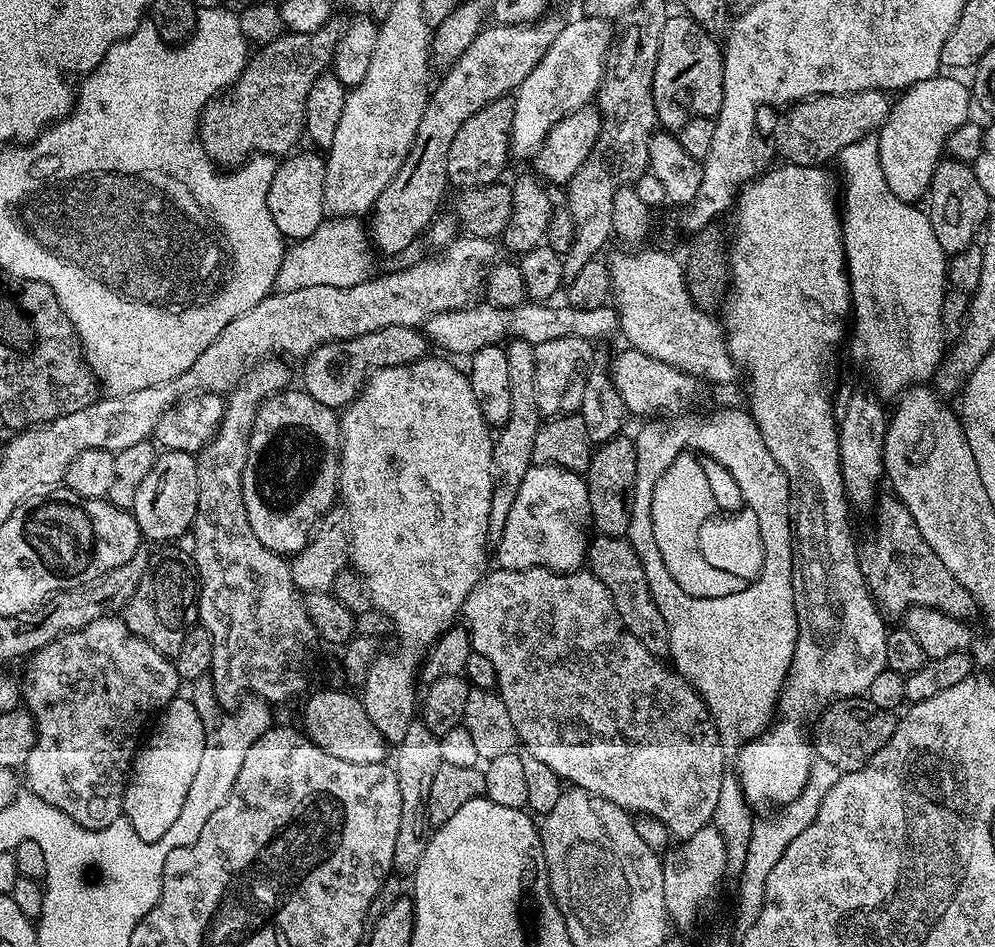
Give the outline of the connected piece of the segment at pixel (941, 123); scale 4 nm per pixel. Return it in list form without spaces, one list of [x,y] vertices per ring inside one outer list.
[[[937,74],[903,89],[899,93],[900,101],[891,105],[891,112],[879,128],[876,136],[878,158],[882,162],[882,174],[886,174],[886,186],[890,186],[894,194],[905,198],[927,197],[946,138],[958,130],[958,126],[969,123],[969,85],[952,76],[955,75]]]

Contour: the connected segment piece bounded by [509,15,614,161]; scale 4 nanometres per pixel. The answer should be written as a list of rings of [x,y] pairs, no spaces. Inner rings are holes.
[[[589,15],[582,16],[582,18],[574,21],[567,21],[561,33],[554,38],[553,45],[539,60],[538,65],[520,83],[514,94],[513,104],[515,108],[509,136],[509,151],[515,159],[516,157],[520,160],[528,159],[528,161],[533,159],[537,150],[544,144],[550,130],[562,118],[587,107],[595,99],[614,44],[614,28],[612,32],[612,27],[613,25],[609,21]]]

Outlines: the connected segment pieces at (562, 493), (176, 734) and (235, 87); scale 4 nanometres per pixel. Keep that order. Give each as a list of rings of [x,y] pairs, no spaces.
[[[533,464],[530,470],[526,470],[526,478],[514,489],[512,505],[508,508],[508,517],[504,520],[504,529],[500,532],[500,545],[495,545],[494,560],[497,565],[506,570],[526,570],[527,568],[549,568],[552,572],[578,572],[585,567],[588,559],[588,546],[590,543],[590,498],[588,497],[587,479],[579,472],[572,472],[569,468],[559,468],[556,464]]]
[[[177,696],[172,699],[167,707],[161,711],[159,719],[160,722],[152,736],[145,745],[144,743],[141,745],[133,759],[123,796],[125,819],[131,822],[135,833],[143,841],[151,844],[162,838],[181,814],[190,785],[194,782],[194,777],[198,774],[198,769],[202,764],[202,753],[205,749],[205,724],[202,722],[201,715],[198,714],[195,701],[189,697],[186,699],[183,696]]]
[[[331,27],[318,30],[314,34],[298,34],[297,32],[285,31],[283,36],[280,36],[274,42],[263,45],[259,49],[260,52],[249,59],[248,64],[244,67],[243,74],[240,75],[240,79],[232,85],[231,88],[220,93],[219,96],[209,100],[207,106],[204,108],[204,114],[200,118],[200,130],[198,133],[198,139],[201,144],[204,145],[206,154],[212,159],[212,163],[217,166],[240,166],[244,161],[253,156],[275,156],[277,158],[283,157],[285,154],[291,153],[296,143],[299,142],[300,136],[305,135],[306,129],[304,126],[304,115],[306,114],[306,98],[310,94],[313,84],[315,84],[318,77],[325,75],[333,67],[336,58],[336,46],[338,43],[337,33],[332,33]]]

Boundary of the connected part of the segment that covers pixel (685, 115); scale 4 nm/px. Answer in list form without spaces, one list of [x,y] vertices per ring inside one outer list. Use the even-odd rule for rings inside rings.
[[[687,14],[669,15],[666,26],[662,26],[662,38],[658,42],[658,62],[654,66],[652,97],[656,122],[661,129],[679,133],[691,120],[714,118],[720,112],[724,97],[724,54],[721,45],[716,45],[716,36]]]

